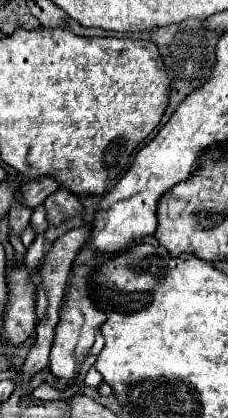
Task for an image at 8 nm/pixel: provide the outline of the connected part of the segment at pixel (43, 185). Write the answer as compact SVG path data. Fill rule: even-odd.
M41 177L41 179L33 179L27 185L23 185L21 195L23 195L25 205L37 207L39 203L43 203L57 189L59 189L59 183L53 177Z

